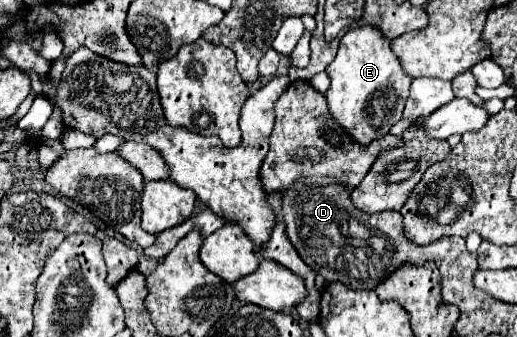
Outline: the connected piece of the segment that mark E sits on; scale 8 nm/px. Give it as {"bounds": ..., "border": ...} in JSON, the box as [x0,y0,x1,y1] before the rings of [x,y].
{"bounds":[325,25,413,145],"border":[[[361,25],[349,29],[341,39],[335,63],[331,63],[325,73],[331,79],[331,87],[325,93],[329,111],[357,143],[369,145],[373,139],[387,135],[401,119],[413,79],[401,69],[391,41],[377,27]]]}

